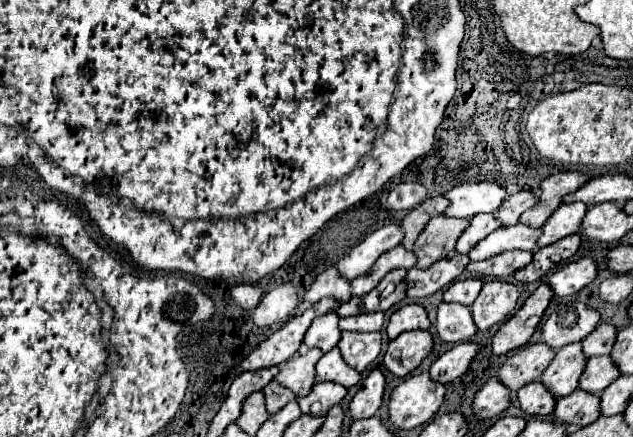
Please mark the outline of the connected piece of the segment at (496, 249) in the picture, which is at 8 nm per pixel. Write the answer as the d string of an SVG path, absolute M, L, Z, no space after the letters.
M522 223L512 225L512 227L500 227L494 233L490 233L486 239L474 247L468 257L470 261L482 261L492 255L498 255L502 251L512 251L512 249L524 249L524 251L536 251L540 229L526 227Z

